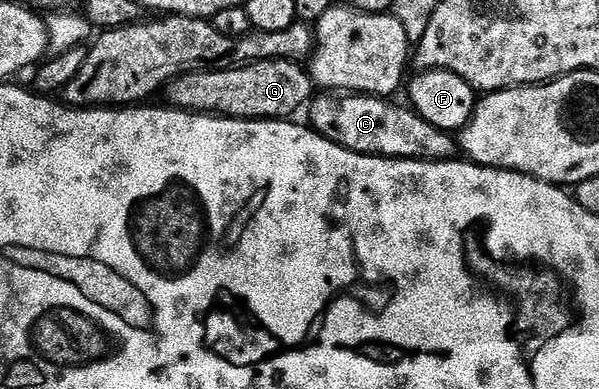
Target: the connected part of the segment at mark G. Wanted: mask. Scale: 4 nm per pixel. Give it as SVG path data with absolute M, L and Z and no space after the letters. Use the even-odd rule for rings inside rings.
M260 59L243 67L222 71L188 71L163 89L164 102L179 111L219 115L227 119L288 120L314 98L313 78L300 62L291 59Z

